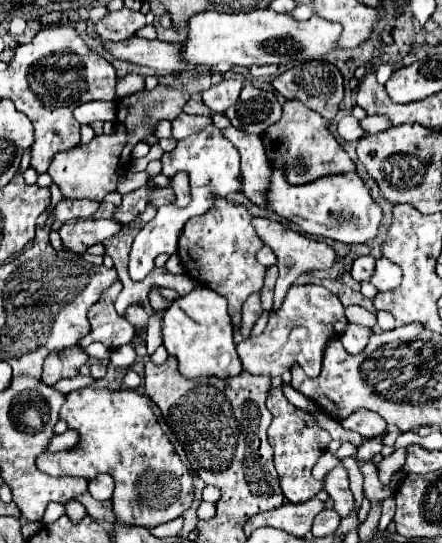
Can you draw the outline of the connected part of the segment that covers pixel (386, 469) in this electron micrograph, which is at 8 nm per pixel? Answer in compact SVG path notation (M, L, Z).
M400 447L392 455L382 459L382 463L378 465L378 475L380 475L380 483L382 485L388 485L390 477L404 467L404 463L406 463L406 449L408 447Z

